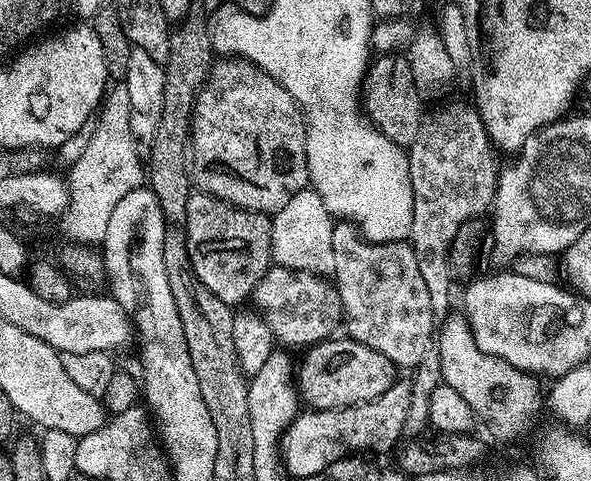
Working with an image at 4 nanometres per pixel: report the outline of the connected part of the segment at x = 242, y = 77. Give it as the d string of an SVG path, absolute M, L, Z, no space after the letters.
M227 57L212 66L195 103L191 129L211 133L225 129L257 131L257 143L261 149L261 189L267 189L255 191L263 193L255 195L255 199L261 199L261 211L274 213L285 209L285 205L289 205L289 201L308 186L307 121L303 109L280 83L273 81L273 77L250 61Z

